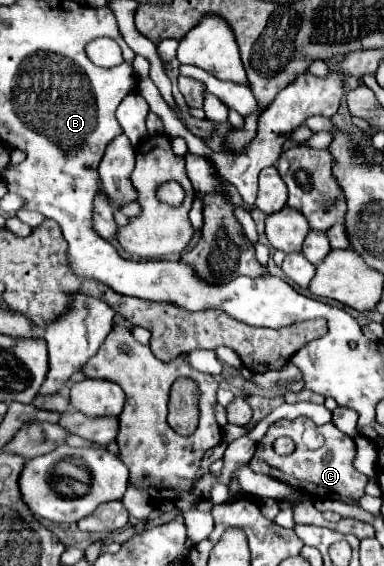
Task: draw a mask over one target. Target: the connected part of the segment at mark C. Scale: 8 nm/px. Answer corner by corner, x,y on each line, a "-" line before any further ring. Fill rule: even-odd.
297,418
297,420
279,420
273,422
263,436
263,440
257,444
257,452
253,460
249,462
251,470
257,474
265,474
271,478
277,478
297,490
303,490
305,494
317,496
317,498
331,498
341,500
347,504
357,504
357,500
365,494
367,476
359,474
353,468
353,456
355,456
355,444
353,438
343,434
335,424
323,424
317,426
309,418
-
279,436
293,438
297,450
289,456
279,456
273,452
273,440

